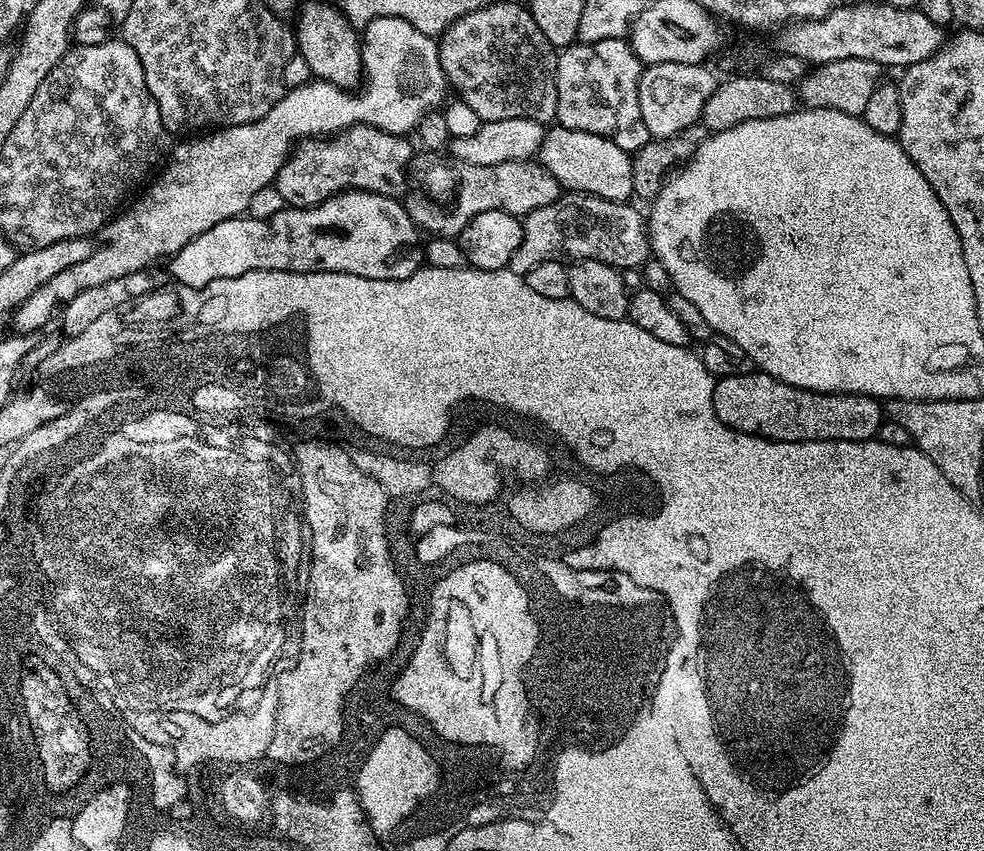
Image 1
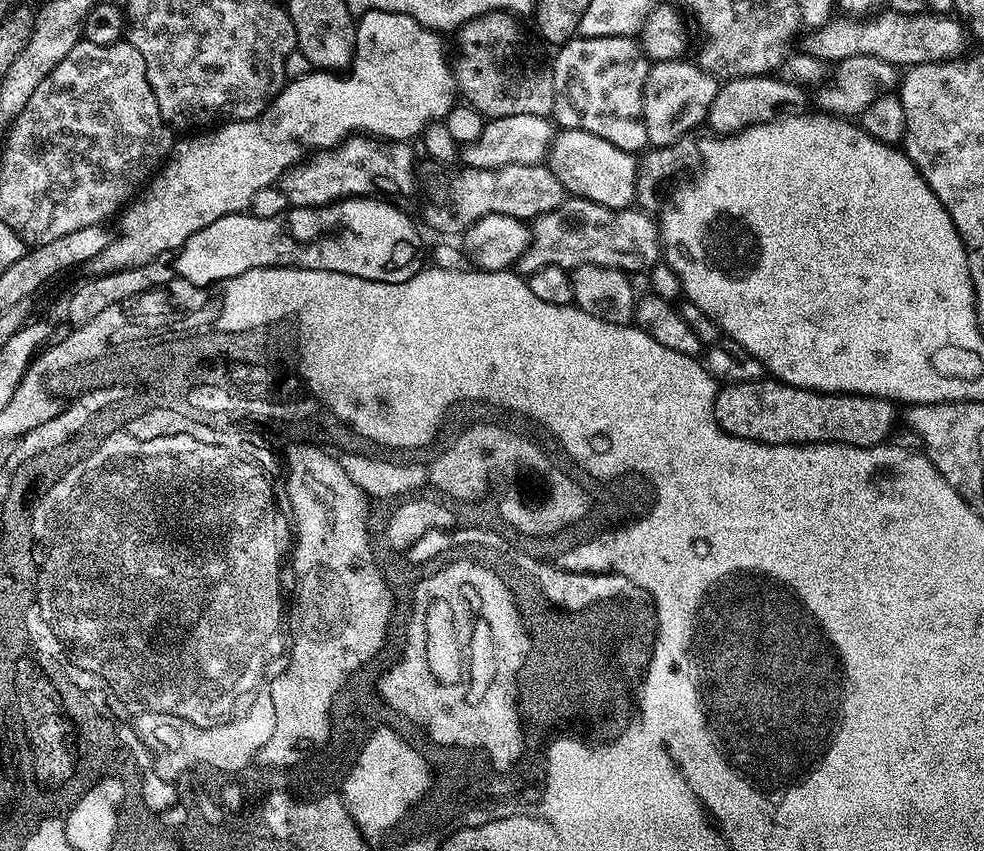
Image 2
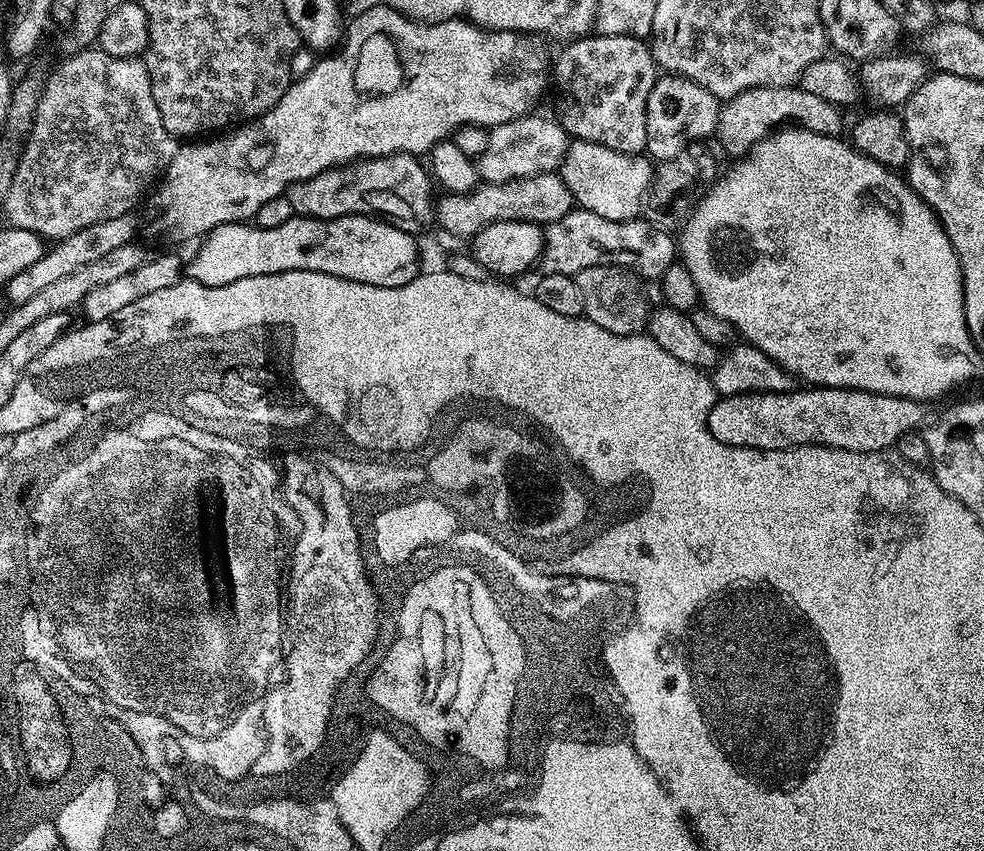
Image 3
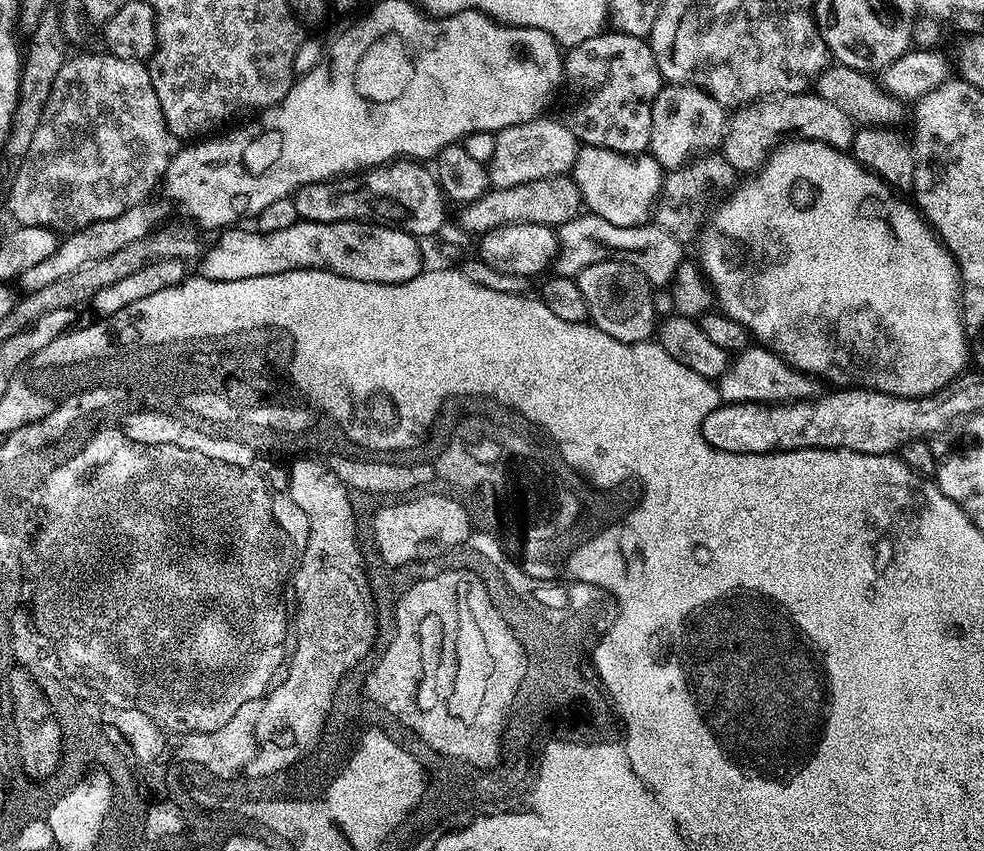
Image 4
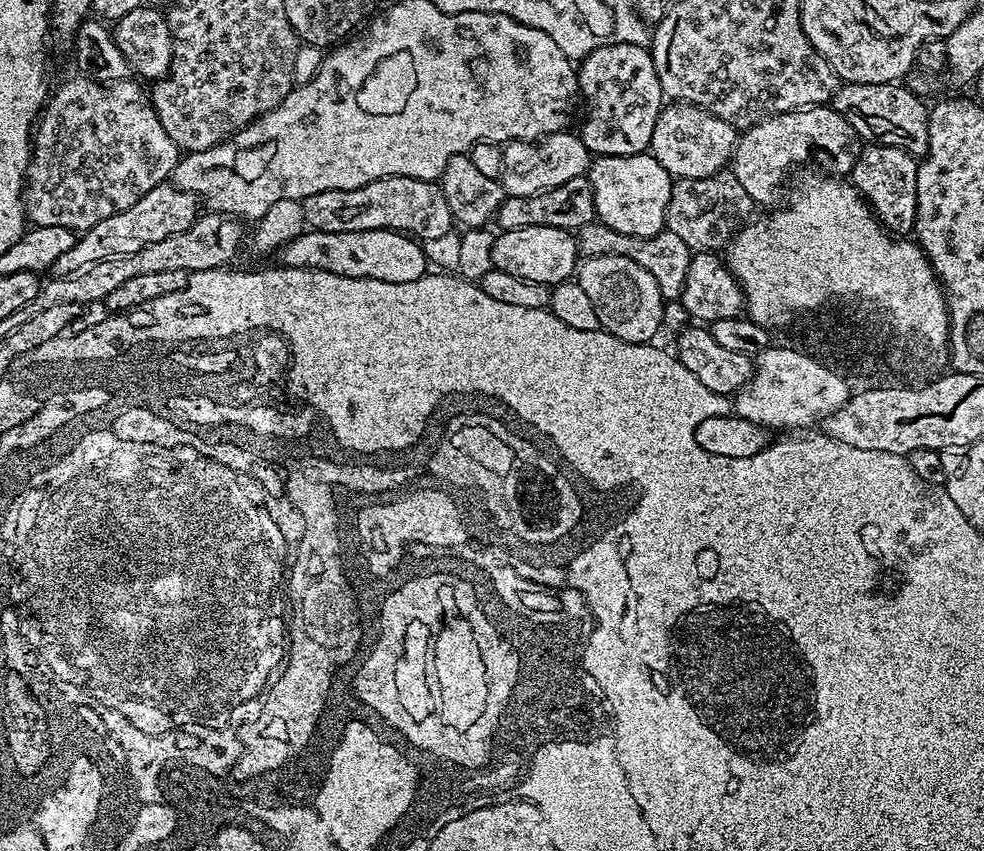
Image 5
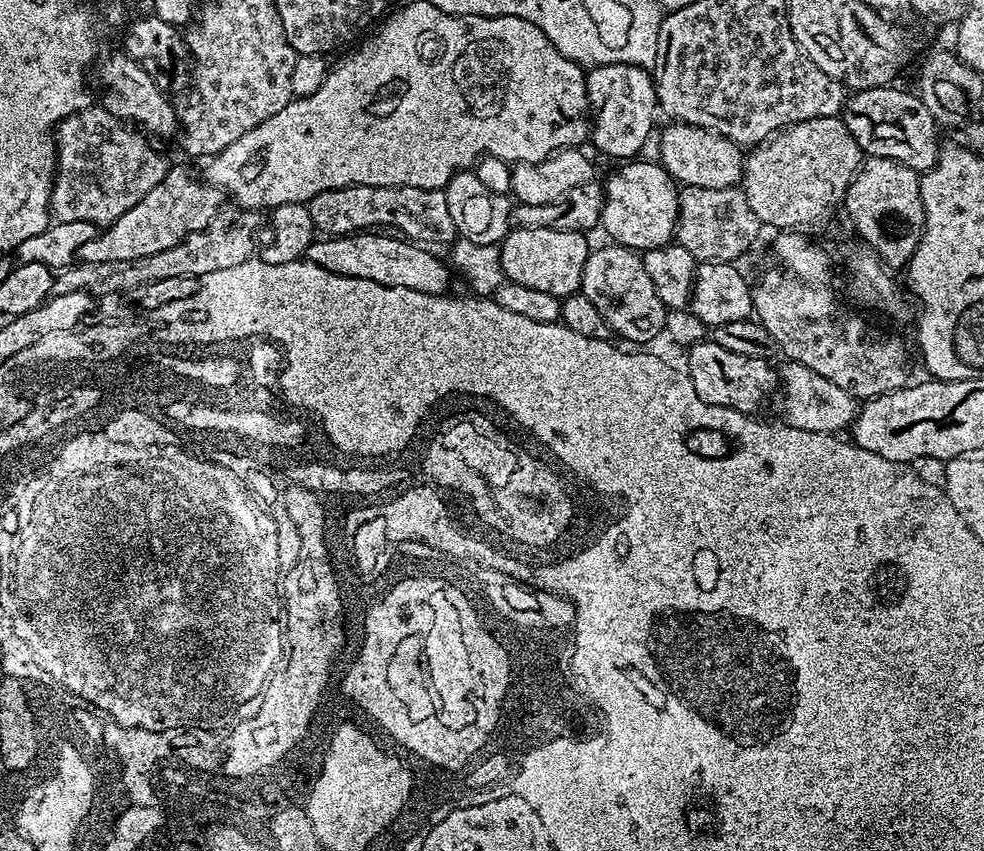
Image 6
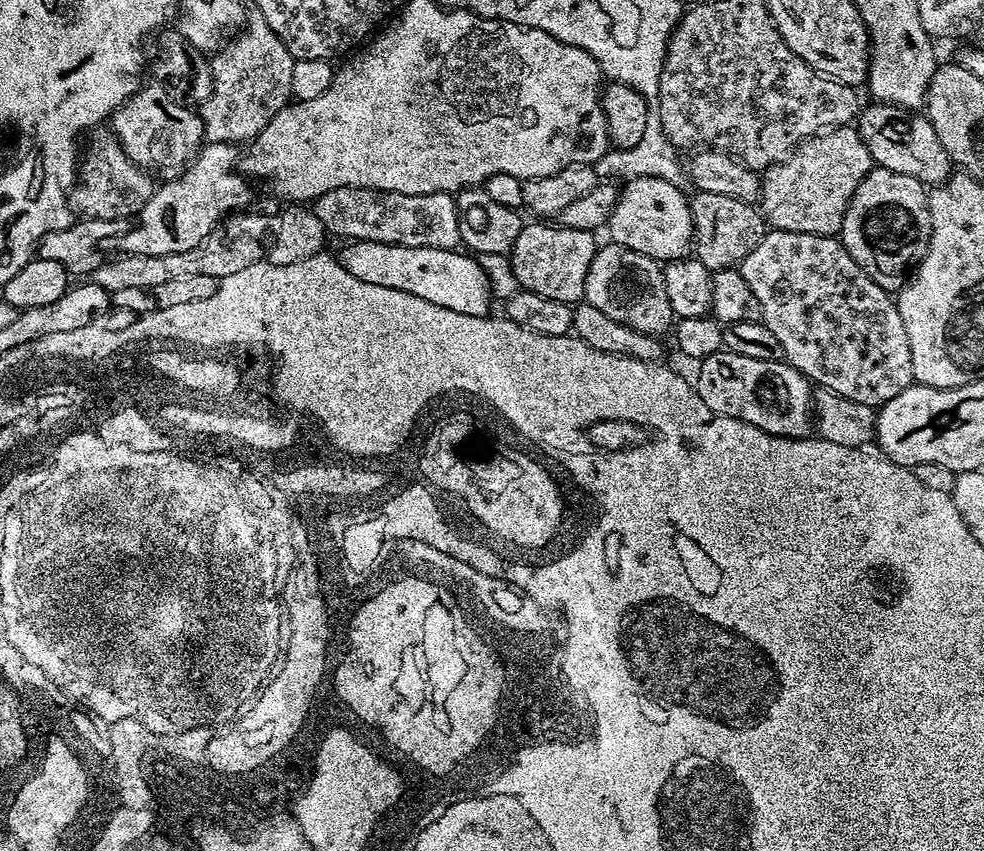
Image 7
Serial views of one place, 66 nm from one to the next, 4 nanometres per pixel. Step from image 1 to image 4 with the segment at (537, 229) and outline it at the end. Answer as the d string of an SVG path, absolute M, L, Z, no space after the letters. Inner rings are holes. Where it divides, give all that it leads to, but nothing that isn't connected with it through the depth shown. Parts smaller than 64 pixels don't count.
M581 214L573 218L570 222L561 224L555 229L557 250L554 261L554 272L557 276L575 277L586 266L594 266L594 262L606 262L607 260L617 260L632 264L648 279L653 289L667 289L672 283L674 274L678 270L682 259L682 245L674 238L674 234L666 234L655 222L639 224L638 226L614 226L614 222L606 222L606 218L598 218L591 214Z

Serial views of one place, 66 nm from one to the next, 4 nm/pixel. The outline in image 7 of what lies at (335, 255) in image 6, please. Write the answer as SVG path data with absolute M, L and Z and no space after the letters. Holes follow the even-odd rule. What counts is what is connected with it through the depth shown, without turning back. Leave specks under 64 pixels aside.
M353 240L345 245L338 252L340 265L362 282L374 282L374 286L390 286L390 290L409 292L416 300L434 302L434 306L458 310L458 314L489 315L491 308L488 307L494 303L494 295L487 275L480 268L479 259L468 254L463 256L463 251L443 252L437 248L411 248L373 240Z

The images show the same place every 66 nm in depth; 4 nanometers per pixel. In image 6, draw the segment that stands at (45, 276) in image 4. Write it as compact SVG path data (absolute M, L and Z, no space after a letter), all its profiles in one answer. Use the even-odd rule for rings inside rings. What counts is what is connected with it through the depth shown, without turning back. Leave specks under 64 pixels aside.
M169 167L166 178L162 178L162 182L158 182L158 186L154 186L154 190L150 190L150 194L146 194L138 206L130 206L122 218L101 227L90 242L82 245L79 263L126 262L130 258L146 258L146 254L170 250L170 246L178 246L182 238L202 230L202 226L206 226L210 218L218 214L226 196L219 188L196 176L191 176L184 168Z

